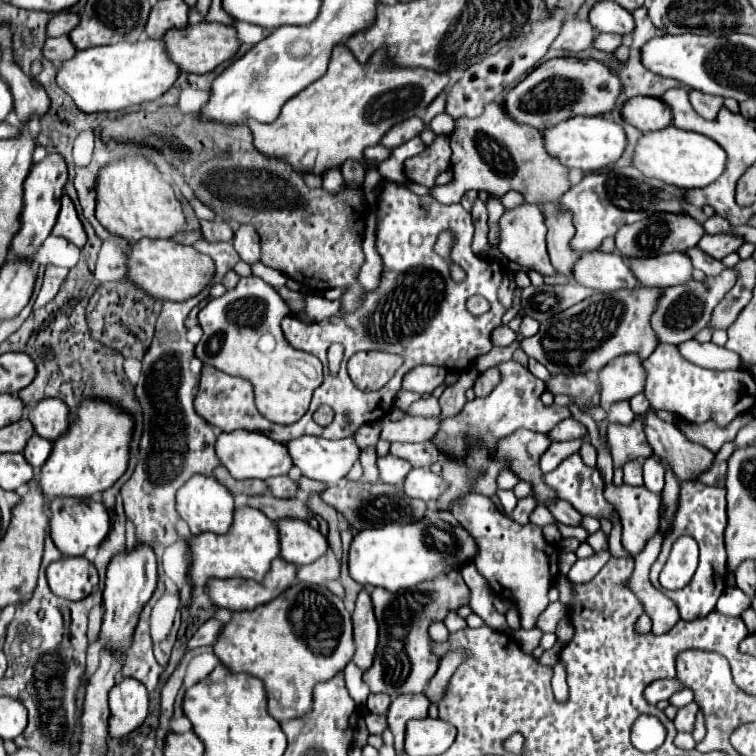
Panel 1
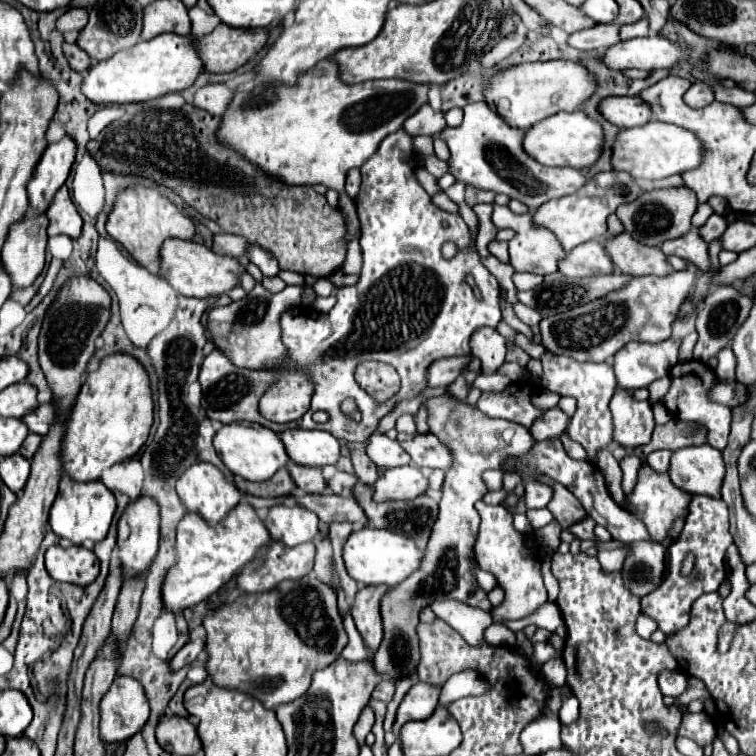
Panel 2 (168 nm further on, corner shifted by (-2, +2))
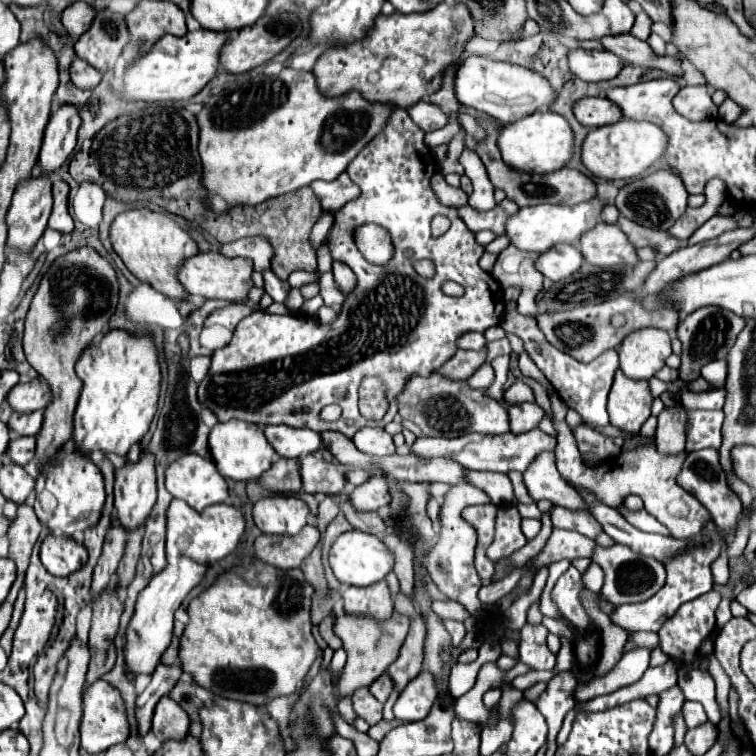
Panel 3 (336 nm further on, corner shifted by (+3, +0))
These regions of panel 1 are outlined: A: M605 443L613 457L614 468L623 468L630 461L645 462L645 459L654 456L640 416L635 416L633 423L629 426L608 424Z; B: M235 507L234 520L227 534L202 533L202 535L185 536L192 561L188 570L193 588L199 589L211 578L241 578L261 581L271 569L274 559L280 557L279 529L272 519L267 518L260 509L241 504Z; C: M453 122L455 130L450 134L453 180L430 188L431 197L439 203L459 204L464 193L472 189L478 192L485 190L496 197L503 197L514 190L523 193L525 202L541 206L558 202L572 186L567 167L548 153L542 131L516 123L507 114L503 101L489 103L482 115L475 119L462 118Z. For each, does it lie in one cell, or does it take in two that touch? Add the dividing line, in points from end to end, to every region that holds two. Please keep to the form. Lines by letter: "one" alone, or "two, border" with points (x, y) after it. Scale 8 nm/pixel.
A: one
B: one
C: one

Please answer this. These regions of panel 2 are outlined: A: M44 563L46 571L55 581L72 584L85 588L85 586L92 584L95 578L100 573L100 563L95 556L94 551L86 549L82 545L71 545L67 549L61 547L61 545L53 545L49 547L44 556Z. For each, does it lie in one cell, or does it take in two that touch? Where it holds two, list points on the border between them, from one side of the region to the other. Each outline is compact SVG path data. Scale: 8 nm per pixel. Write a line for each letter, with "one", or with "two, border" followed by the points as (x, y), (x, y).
A: one

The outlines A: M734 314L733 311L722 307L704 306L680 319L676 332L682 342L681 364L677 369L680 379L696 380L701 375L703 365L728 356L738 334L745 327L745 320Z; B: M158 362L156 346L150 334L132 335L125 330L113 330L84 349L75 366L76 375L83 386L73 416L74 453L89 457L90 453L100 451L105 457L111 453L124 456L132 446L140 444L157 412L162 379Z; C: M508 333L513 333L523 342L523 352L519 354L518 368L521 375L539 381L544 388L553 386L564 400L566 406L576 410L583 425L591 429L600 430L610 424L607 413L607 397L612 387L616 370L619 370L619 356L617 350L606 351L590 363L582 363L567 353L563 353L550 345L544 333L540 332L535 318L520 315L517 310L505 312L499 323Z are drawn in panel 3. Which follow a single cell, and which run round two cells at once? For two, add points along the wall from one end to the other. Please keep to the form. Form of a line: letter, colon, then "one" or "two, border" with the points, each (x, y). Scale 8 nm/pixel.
A: one
B: one
C: two, border (523, 350), (533, 360), (535, 366), (550, 384)

